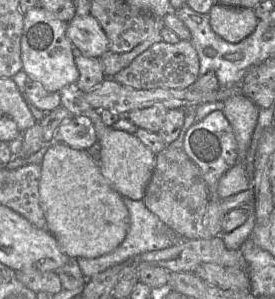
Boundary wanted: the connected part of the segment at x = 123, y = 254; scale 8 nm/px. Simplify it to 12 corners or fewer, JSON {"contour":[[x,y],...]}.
{"contour":[[124,197],[129,229],[115,250],[81,257],[86,279],[182,239],[145,206]]}

